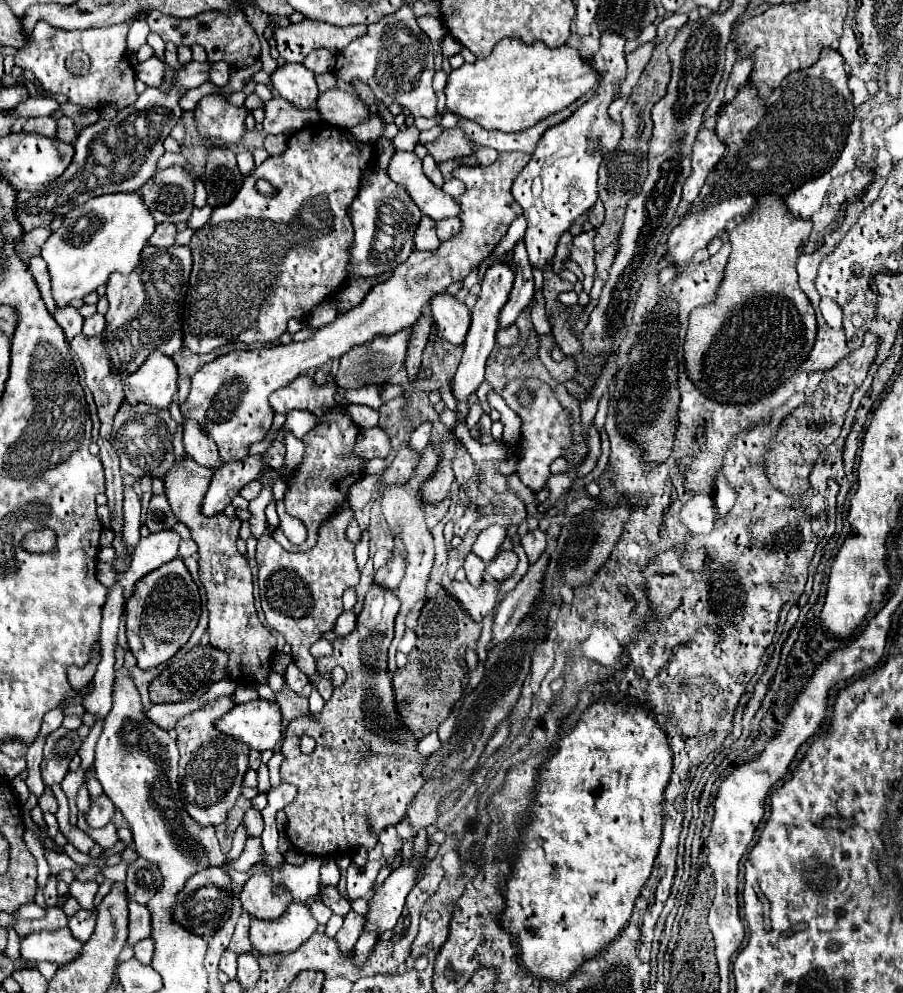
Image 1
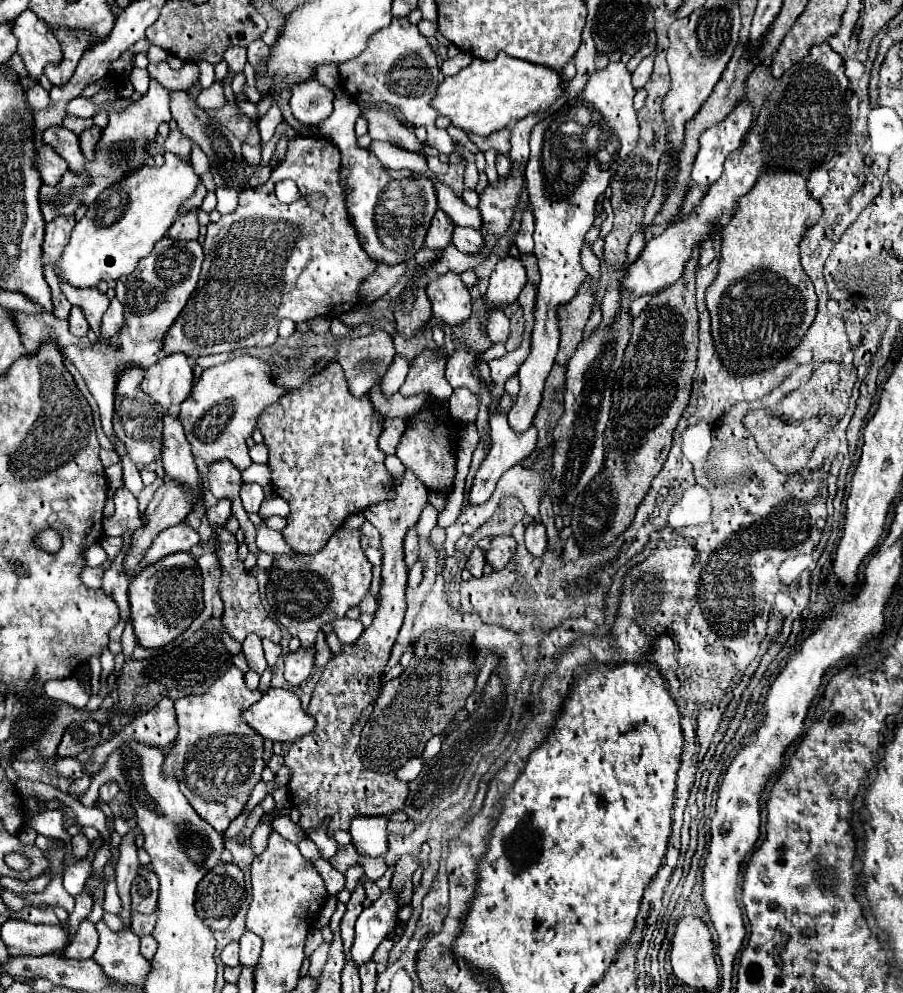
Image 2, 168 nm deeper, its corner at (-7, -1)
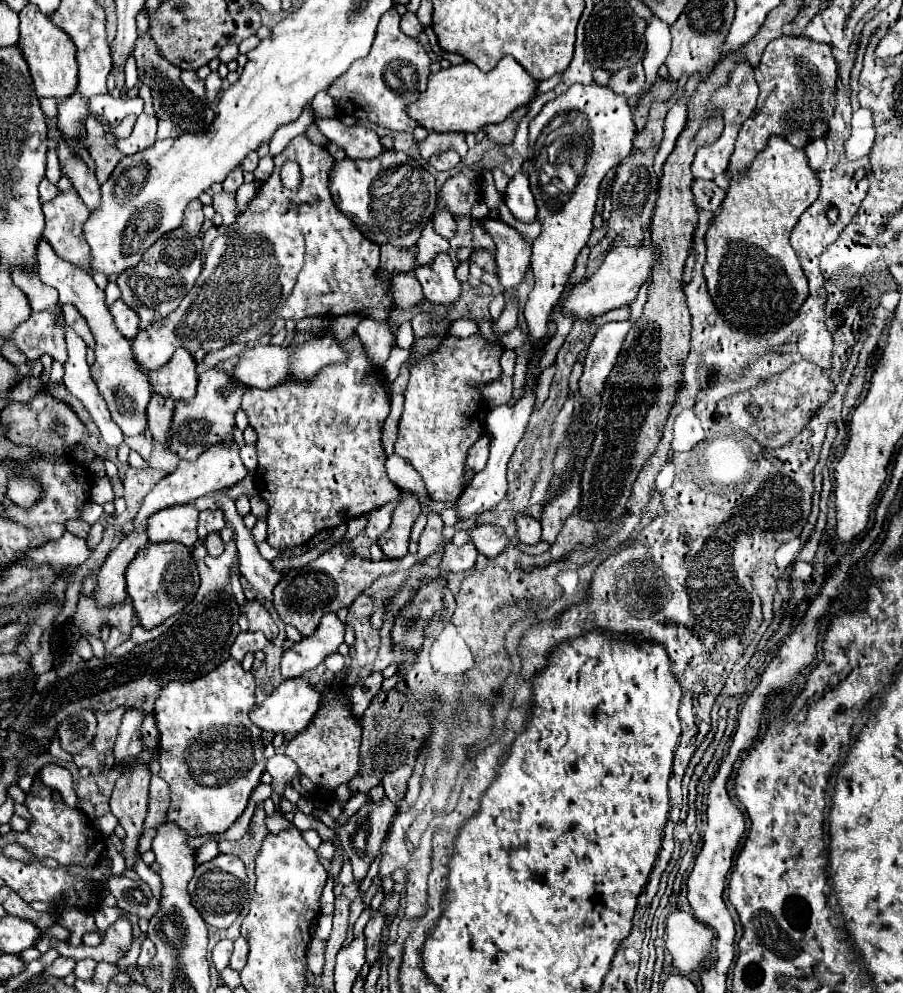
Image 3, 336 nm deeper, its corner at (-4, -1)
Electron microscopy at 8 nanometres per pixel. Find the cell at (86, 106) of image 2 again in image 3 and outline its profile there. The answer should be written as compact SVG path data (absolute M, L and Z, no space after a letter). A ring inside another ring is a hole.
M103 94L103 96L93 96L91 104L89 104L91 114L99 114L103 116L113 128L121 124L121 120L129 114L139 116L143 112L143 98L125 98L121 96L119 100L115 100L111 94Z

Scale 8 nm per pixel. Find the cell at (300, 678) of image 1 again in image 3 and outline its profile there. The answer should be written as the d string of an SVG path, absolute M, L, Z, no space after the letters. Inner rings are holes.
M325 614L319 622L317 632L307 638L301 638L293 648L289 648L281 658L281 674L283 678L303 676L307 670L313 670L321 664L329 654L337 652L339 644L345 636L345 624L333 614Z

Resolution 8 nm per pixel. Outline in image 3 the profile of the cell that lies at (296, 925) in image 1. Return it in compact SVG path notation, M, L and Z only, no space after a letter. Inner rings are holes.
M237 938L233 946L235 946L235 948L233 948L233 954L231 954L229 966L239 972L239 970L245 966L245 962L247 962L247 940Z

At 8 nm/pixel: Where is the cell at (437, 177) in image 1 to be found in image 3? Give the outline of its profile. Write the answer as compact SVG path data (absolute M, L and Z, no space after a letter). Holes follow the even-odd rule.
M449 150L449 152L443 152L443 154L431 156L431 158L429 158L429 164L435 166L435 170L451 170L451 168L455 168L455 166L459 164L459 160L461 160L461 158L455 156L453 150Z

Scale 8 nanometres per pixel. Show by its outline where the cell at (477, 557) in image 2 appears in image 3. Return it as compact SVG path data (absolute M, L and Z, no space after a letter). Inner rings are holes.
M467 542L463 546L455 546L455 544L447 544L445 552L443 552L443 560L439 564L441 572L463 572L475 566L475 558L477 558L477 548L473 546L473 542Z

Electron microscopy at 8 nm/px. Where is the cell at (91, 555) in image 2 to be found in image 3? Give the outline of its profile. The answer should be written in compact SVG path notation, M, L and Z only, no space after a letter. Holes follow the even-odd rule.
M65 532L59 540L53 542L45 542L39 548L29 548L25 550L25 558L41 564L41 562L49 562L53 566L81 566L87 558L89 558L89 548L87 542L83 538L73 536L71 532Z

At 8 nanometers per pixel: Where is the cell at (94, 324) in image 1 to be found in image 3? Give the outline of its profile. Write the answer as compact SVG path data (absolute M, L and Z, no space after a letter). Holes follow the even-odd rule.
M117 300L109 310L111 310L111 316L113 316L119 332L127 340L131 340L137 334L137 330L139 330L139 316L137 316L137 312L131 310L123 300Z

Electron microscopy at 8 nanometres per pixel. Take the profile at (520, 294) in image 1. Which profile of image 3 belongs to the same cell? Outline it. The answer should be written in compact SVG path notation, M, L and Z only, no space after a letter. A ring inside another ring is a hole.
M521 170L517 172L511 182L507 184L505 190L505 204L509 206L511 214L521 220L521 222L533 222L537 216L537 206L535 206L535 198L531 194L529 188L529 178L527 174Z

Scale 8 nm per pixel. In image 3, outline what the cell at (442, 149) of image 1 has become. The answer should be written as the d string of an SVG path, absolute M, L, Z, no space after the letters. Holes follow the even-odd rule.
M521 106L521 108L517 108L515 112L511 112L511 114L507 116L507 120L503 120L503 122L499 122L499 124L485 126L485 134L487 134L489 138L493 138L493 140L495 140L497 144L501 144L501 146L511 144L513 138L515 138L515 130L517 130L517 126L519 126L519 120L527 114L527 110L529 110L529 106Z

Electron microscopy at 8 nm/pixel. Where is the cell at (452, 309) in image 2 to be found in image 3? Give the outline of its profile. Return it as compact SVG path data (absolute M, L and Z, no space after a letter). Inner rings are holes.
M441 252L431 264L415 266L415 276L423 286L423 294L433 304L455 304L461 294L461 284L455 278L455 266L447 252Z

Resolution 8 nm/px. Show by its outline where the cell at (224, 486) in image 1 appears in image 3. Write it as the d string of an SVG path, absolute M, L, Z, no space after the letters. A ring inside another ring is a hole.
M203 510L199 514L199 526L197 526L199 540L203 542L207 534L219 532L223 526L225 526L225 518L223 518L223 512L221 510Z

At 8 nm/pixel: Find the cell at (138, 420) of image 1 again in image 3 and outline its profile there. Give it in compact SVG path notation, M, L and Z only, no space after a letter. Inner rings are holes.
M41 238L39 246L37 246L37 266L39 266L41 280L45 284L57 288L59 302L73 304L85 316L91 332L95 334L97 346L95 346L95 364L91 366L91 376L99 388L99 394L107 402L111 418L123 430L125 436L143 434L147 428L145 408L147 408L149 398L151 398L149 378L135 364L133 352L131 352L131 342L125 336L121 336L121 332L115 328L115 322L111 320L111 314L105 308L105 292L101 288L97 288L97 284L93 282L89 272L83 272L77 266L59 258L55 254L55 250L51 246L47 246L45 238Z

